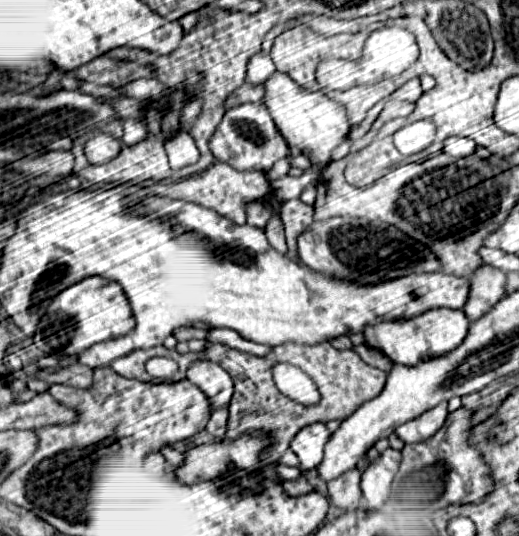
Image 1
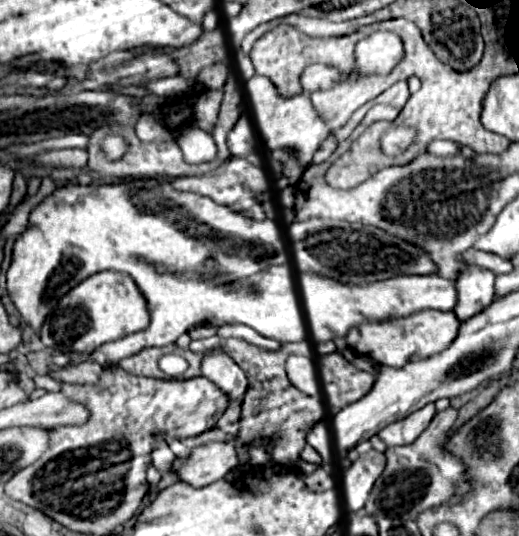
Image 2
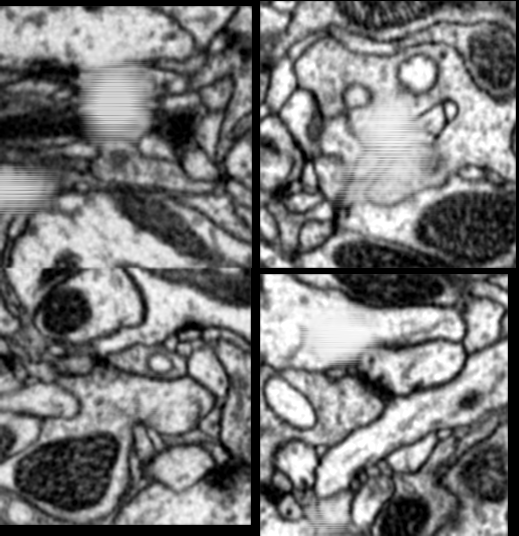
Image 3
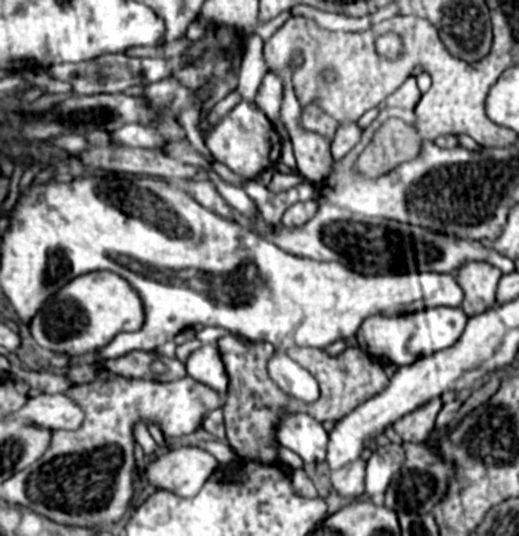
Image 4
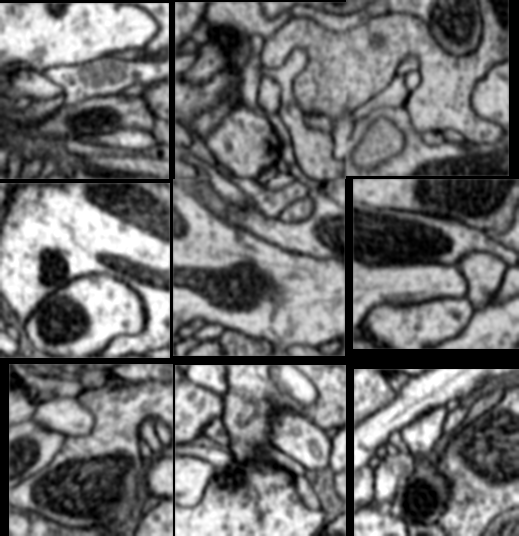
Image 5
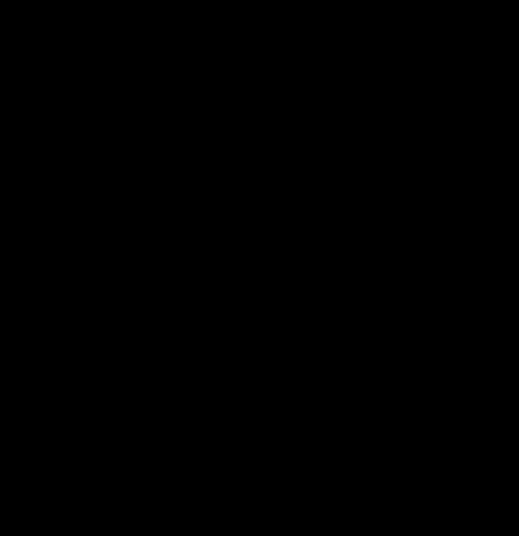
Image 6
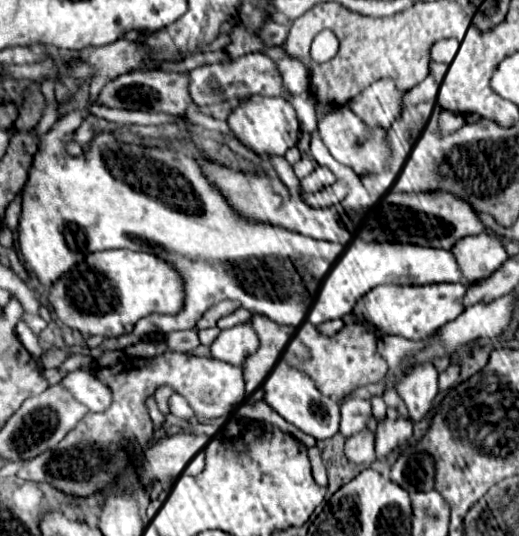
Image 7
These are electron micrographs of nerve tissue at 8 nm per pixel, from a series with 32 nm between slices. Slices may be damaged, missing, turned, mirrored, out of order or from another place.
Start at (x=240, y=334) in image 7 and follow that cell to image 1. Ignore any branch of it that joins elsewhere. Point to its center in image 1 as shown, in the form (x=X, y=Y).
(x=218, y=385)

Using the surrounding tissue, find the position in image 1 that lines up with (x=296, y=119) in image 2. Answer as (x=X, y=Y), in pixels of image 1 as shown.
(x=314, y=115)

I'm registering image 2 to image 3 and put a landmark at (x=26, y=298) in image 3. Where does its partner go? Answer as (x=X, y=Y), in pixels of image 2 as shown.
(x=30, y=310)

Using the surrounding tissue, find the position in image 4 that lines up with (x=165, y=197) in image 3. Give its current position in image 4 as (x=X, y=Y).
(x=151, y=184)

